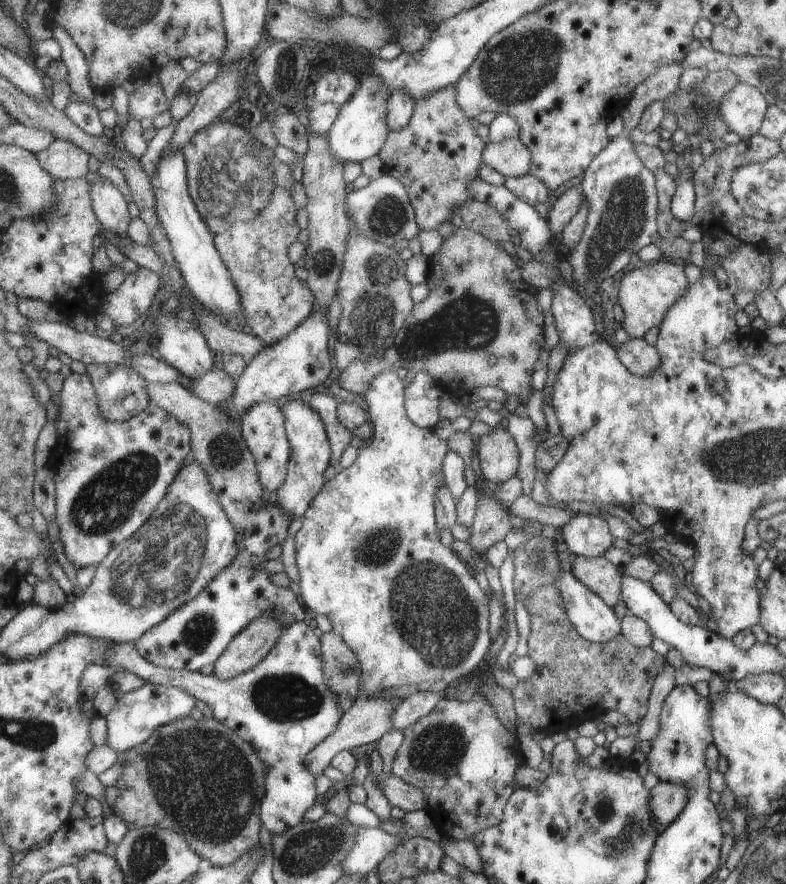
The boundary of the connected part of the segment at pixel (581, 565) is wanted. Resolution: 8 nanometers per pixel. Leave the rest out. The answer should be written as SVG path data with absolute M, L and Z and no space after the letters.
M577 555L571 572L576 579L579 579L584 586L590 587L612 609L620 602L622 574L604 556L584 557Z

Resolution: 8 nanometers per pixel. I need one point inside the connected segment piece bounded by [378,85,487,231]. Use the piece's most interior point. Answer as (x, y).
(437, 155)

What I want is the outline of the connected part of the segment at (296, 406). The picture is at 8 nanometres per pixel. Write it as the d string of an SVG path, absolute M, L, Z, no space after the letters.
M292 400L280 407L284 414L285 430L290 442L291 454L288 460L288 471L284 485L280 486L276 494L276 505L282 508L284 516L294 520L311 508L311 504L318 497L320 490L326 484L326 471L331 465L331 440L327 436L326 424L318 411L312 410L307 403Z

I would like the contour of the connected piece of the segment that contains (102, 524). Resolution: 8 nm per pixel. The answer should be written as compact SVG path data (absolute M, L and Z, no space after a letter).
M72 374L65 380L63 391L60 393L62 400L62 410L59 416L59 423L57 428L59 432L65 433L66 438L62 438L62 448L59 454L54 453L54 460L52 464L56 467L59 476L57 478L57 499L58 499L58 524L61 528L61 539L65 544L66 554L74 564L75 567L80 570L85 567L96 565L97 567L104 561L112 550L116 549L116 546L122 544L122 542L128 541L128 538L133 538L138 531L143 527L144 522L151 519L152 514L156 511L156 506L167 497L167 490L175 483L175 479L178 477L180 470L183 468L184 463L189 459L191 453L192 434L191 428L186 426L184 422L180 422L174 415L168 414L166 410L163 410L160 406L155 406L150 403L146 410L142 410L140 414L136 414L136 418L128 420L126 422L112 422L108 418L104 418L103 412L100 410L99 395L96 394L95 383L92 382L91 375L86 374Z

